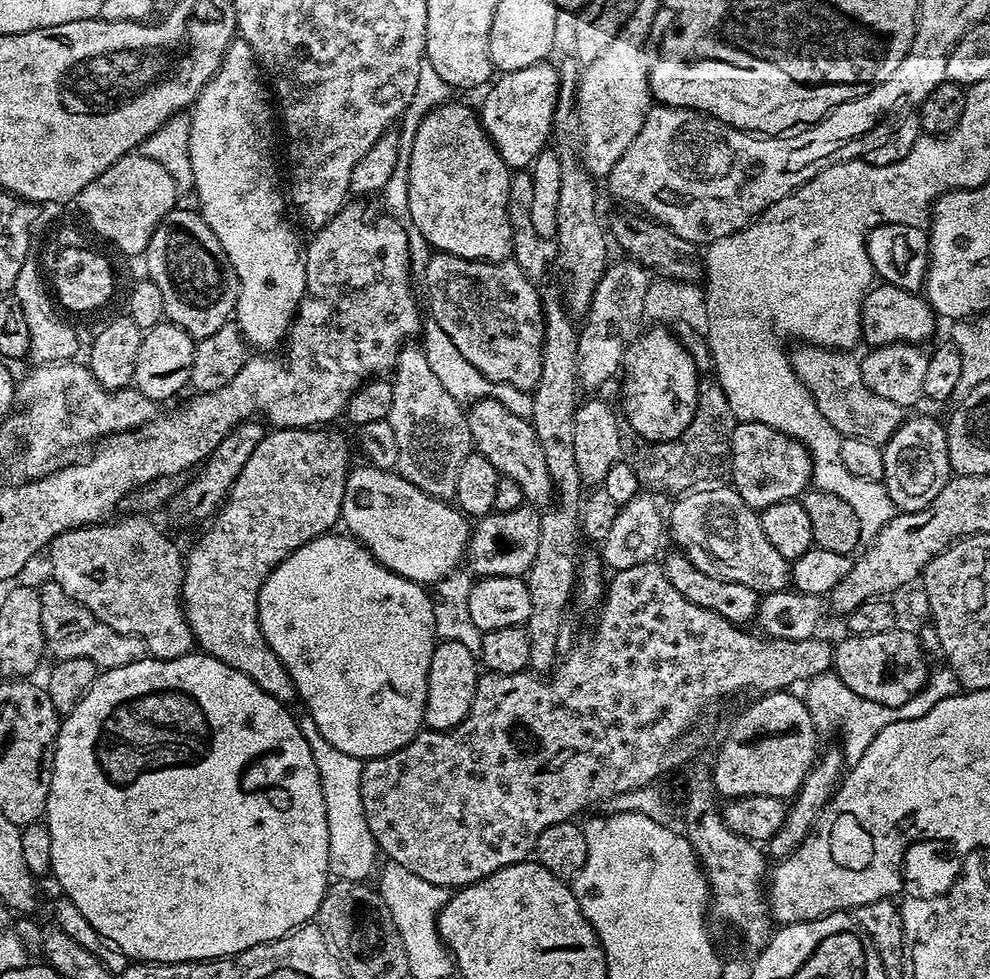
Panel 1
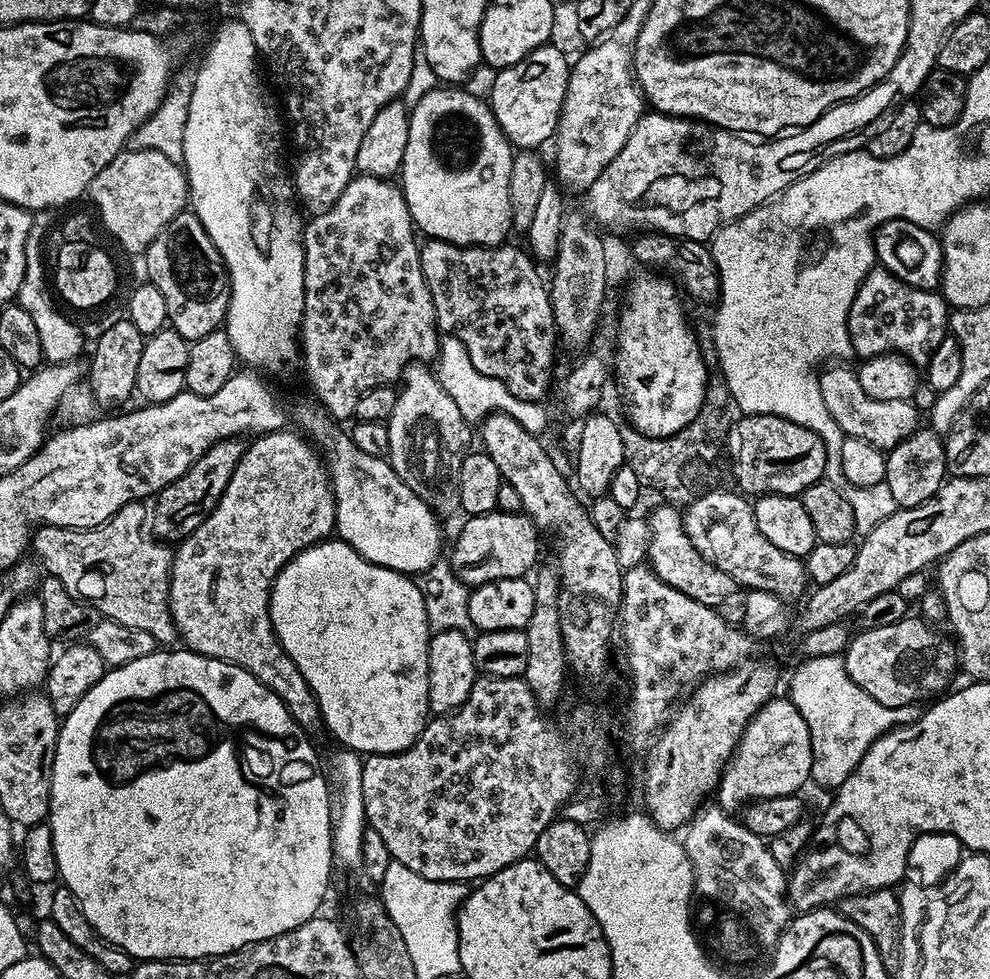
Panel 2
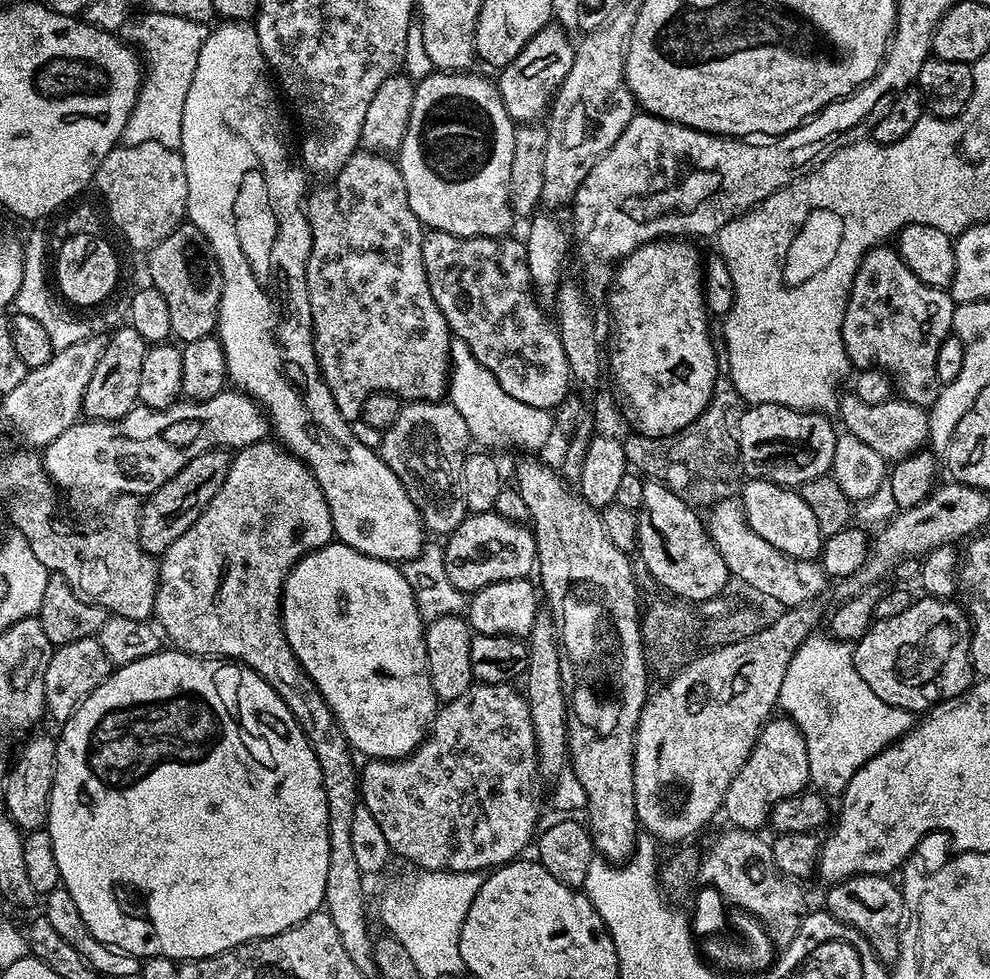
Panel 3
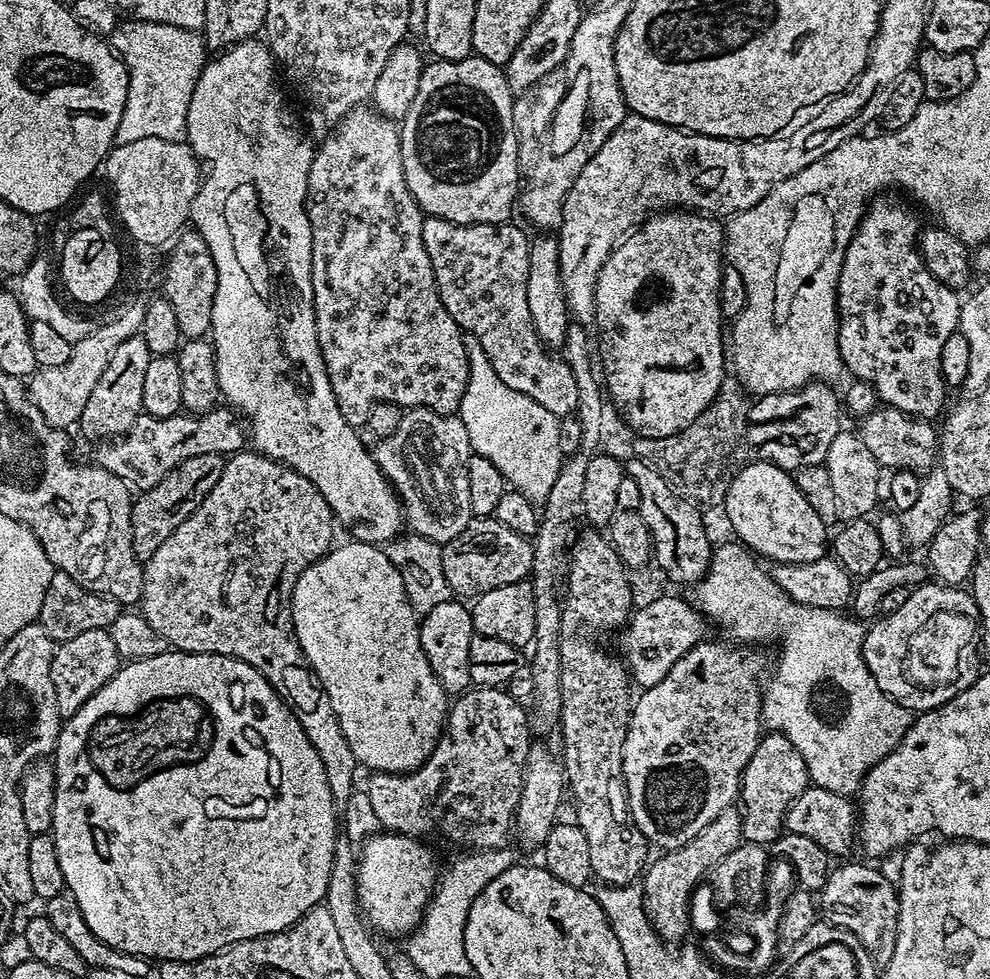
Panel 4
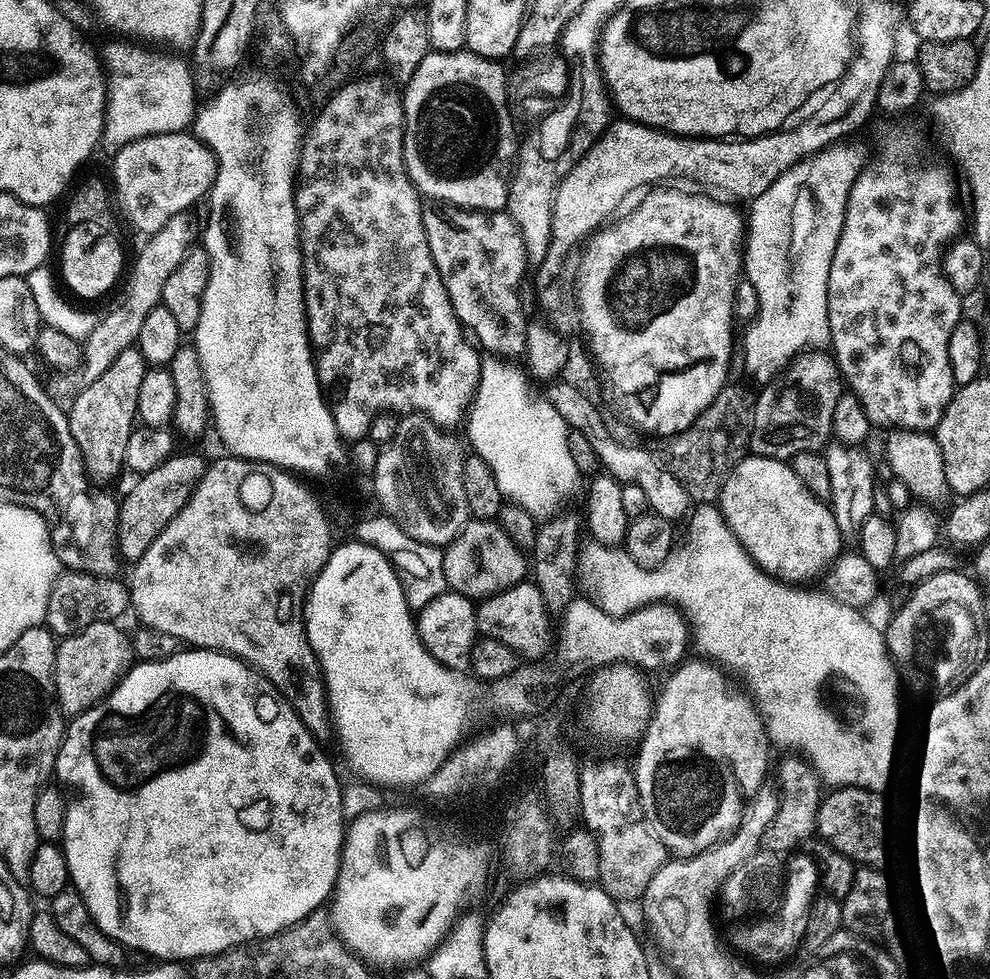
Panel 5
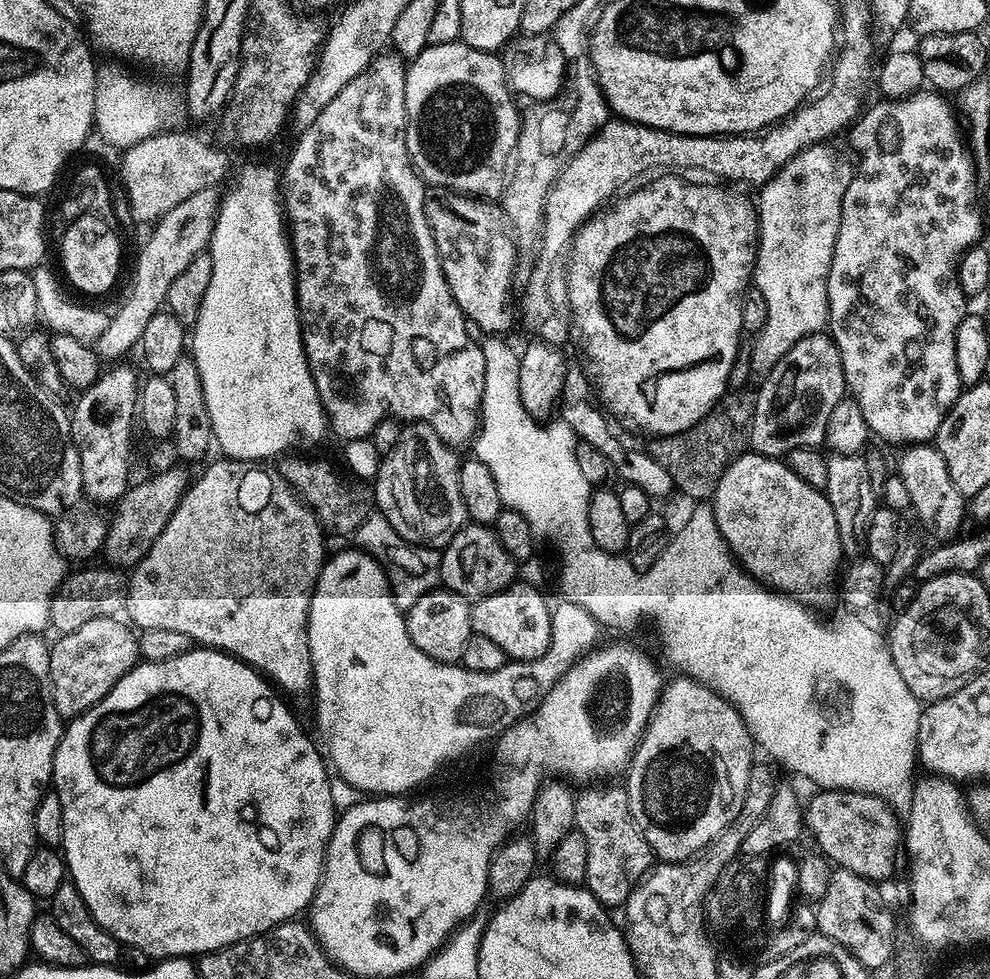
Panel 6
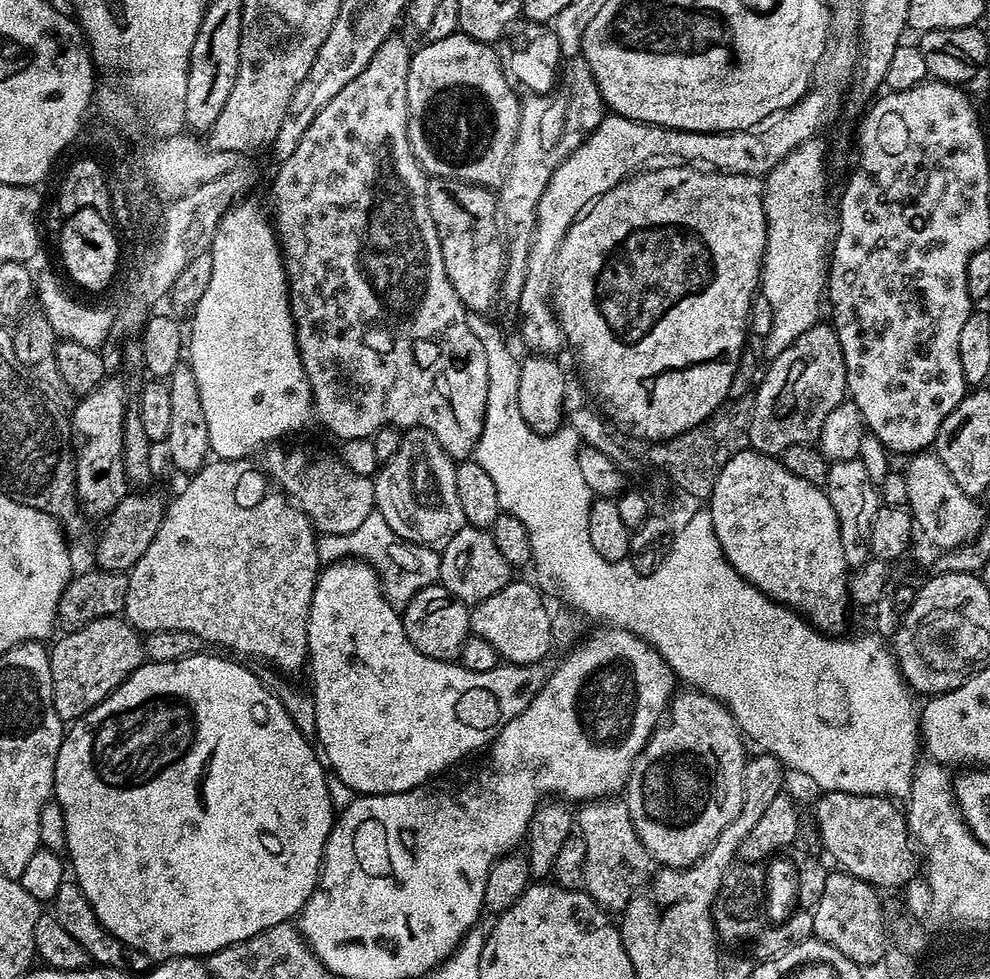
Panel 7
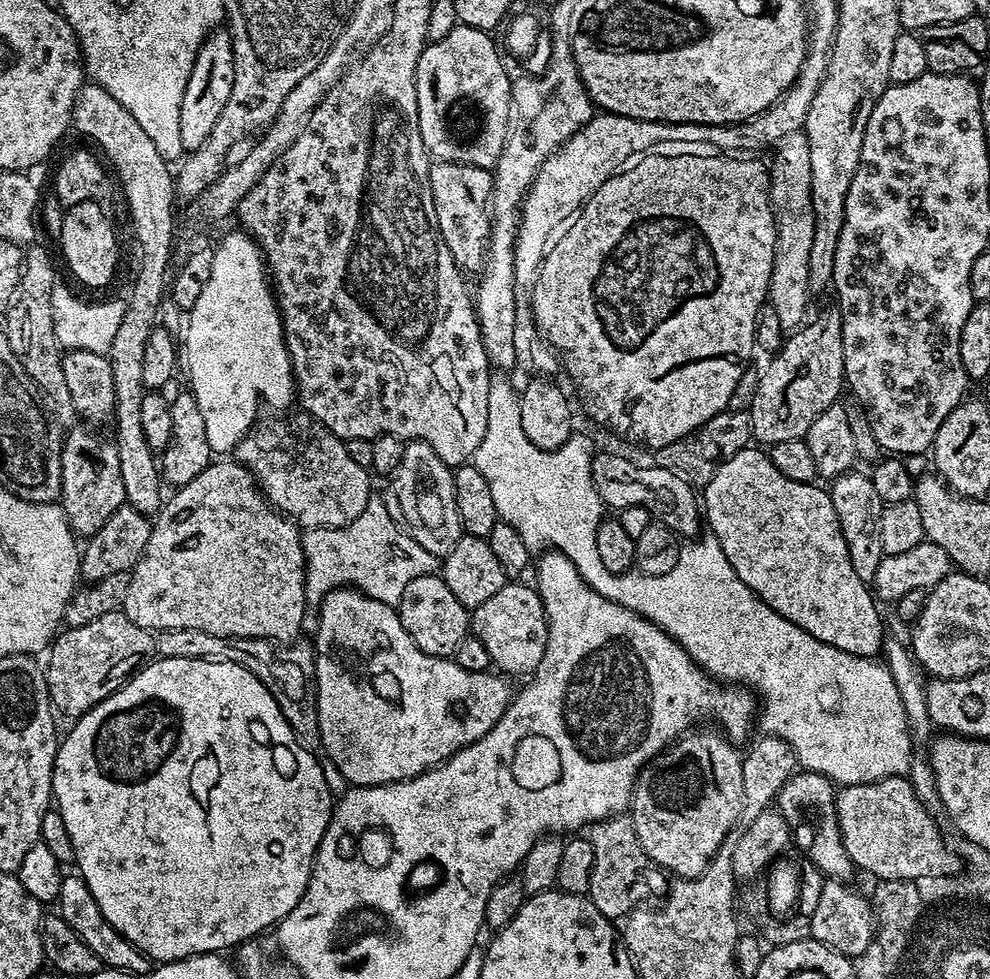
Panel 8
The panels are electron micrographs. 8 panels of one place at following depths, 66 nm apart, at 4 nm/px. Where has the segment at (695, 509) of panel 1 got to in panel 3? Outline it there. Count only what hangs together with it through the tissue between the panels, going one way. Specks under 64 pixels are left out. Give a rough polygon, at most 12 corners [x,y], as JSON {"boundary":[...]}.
{"boundary":[[739,499],[706,516],[729,573],[785,609],[819,601],[830,577],[758,538]]}

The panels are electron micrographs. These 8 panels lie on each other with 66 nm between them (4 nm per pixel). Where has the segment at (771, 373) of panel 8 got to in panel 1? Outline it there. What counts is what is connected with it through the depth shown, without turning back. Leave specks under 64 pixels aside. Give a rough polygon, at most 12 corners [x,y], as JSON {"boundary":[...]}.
{"boundary":[[765,424],[732,432],[731,487],[752,508],[803,497],[812,455]]}

